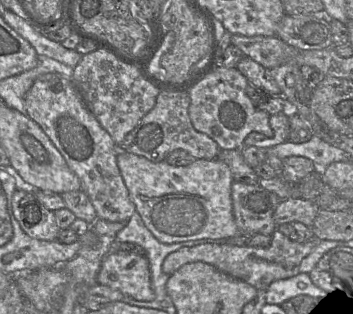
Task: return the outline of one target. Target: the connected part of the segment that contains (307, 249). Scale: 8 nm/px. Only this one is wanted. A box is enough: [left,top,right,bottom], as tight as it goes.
[162,230,321,290]

